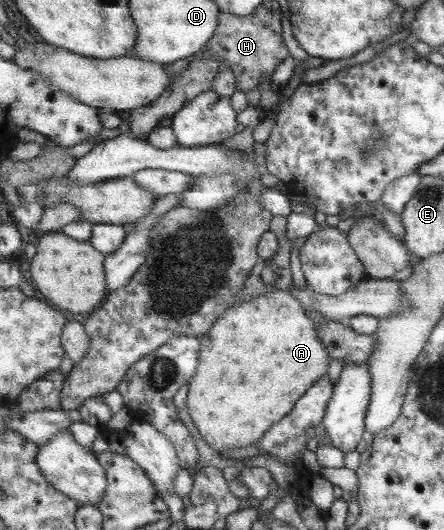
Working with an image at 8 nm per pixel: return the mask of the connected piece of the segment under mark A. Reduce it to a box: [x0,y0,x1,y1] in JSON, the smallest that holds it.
[187,290,332,457]

